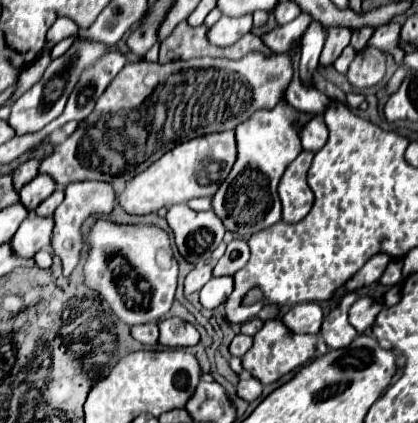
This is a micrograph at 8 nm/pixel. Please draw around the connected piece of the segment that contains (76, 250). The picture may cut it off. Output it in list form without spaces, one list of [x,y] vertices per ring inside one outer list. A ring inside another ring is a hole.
[[[73,182],[65,188],[65,200],[53,214],[55,230],[53,230],[53,240],[51,240],[53,254],[61,260],[65,278],[71,276],[71,272],[75,270],[75,266],[81,258],[81,250],[85,248],[83,236],[81,236],[81,224],[89,216],[107,216],[107,214],[111,214],[113,206],[115,206],[115,192],[113,192],[111,184],[107,184],[107,182]]]

